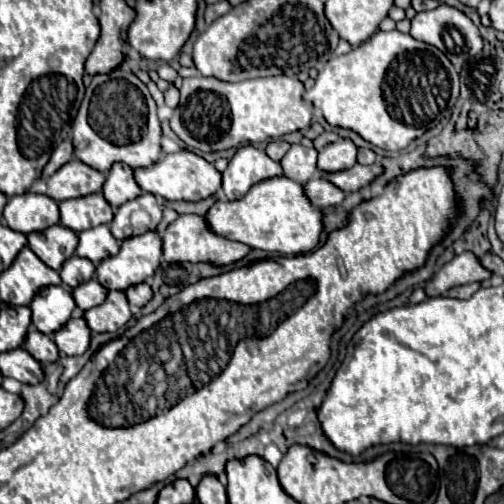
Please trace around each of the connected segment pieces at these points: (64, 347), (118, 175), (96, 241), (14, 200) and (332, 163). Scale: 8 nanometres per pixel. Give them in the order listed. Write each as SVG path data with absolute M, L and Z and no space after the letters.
M83 315L71 317L59 333L53 333L53 341L65 355L83 355L91 343L91 329Z
M115 163L111 167L111 171L107 173L107 181L103 185L103 197L107 199L107 203L117 209L123 203L137 199L143 191L139 189L139 185L135 183L133 177L133 169L123 165L123 163Z
M99 225L93 229L87 229L79 233L79 245L77 245L77 255L93 261L99 265L99 261L113 257L119 253L119 241L113 237L109 225Z
M15 195L9 199L3 217L13 231L25 235L39 233L53 225L59 225L59 205L47 195Z
M339 139L337 143L331 143L323 151L319 151L317 167L321 173L345 171L357 163L355 155L357 155L357 147L347 139Z

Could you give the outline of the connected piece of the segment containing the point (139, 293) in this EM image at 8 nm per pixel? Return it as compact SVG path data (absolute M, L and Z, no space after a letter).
M143 283L143 285L135 285L135 287L127 289L127 291L125 291L125 295L127 295L127 299L129 299L129 303L131 303L131 305L143 307L143 305L147 305L147 303L151 301L153 291L151 291L151 287L149 287L147 283Z

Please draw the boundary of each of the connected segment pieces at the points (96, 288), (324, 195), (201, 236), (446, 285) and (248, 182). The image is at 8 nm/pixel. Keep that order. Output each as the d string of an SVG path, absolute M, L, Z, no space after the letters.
M91 279L91 281L75 287L73 297L75 297L75 303L79 305L79 309L87 311L91 307L101 305L107 299L107 289L103 285L99 285L99 281Z
M323 177L309 181L305 185L305 193L321 209L327 209L327 207L333 207L333 205L341 205L343 199L347 197L347 193L343 193L339 187L335 187L331 181L327 181Z
M181 215L175 223L171 223L163 235L163 259L169 263L189 261L189 263L213 263L215 267L225 267L225 265L241 261L249 253L251 253L249 245L231 241L231 239L225 239L225 237L213 233L205 219L195 223L187 233L187 215Z
M465 251L461 255L455 255L433 275L431 281L425 283L425 293L427 297L441 297L451 287L459 287L473 281L485 281L489 277L491 273L481 267L479 259L473 253Z
M245 145L237 149L223 171L223 193L229 201L237 201L243 199L253 185L279 175L283 175L283 169L277 161L273 161L265 151Z

